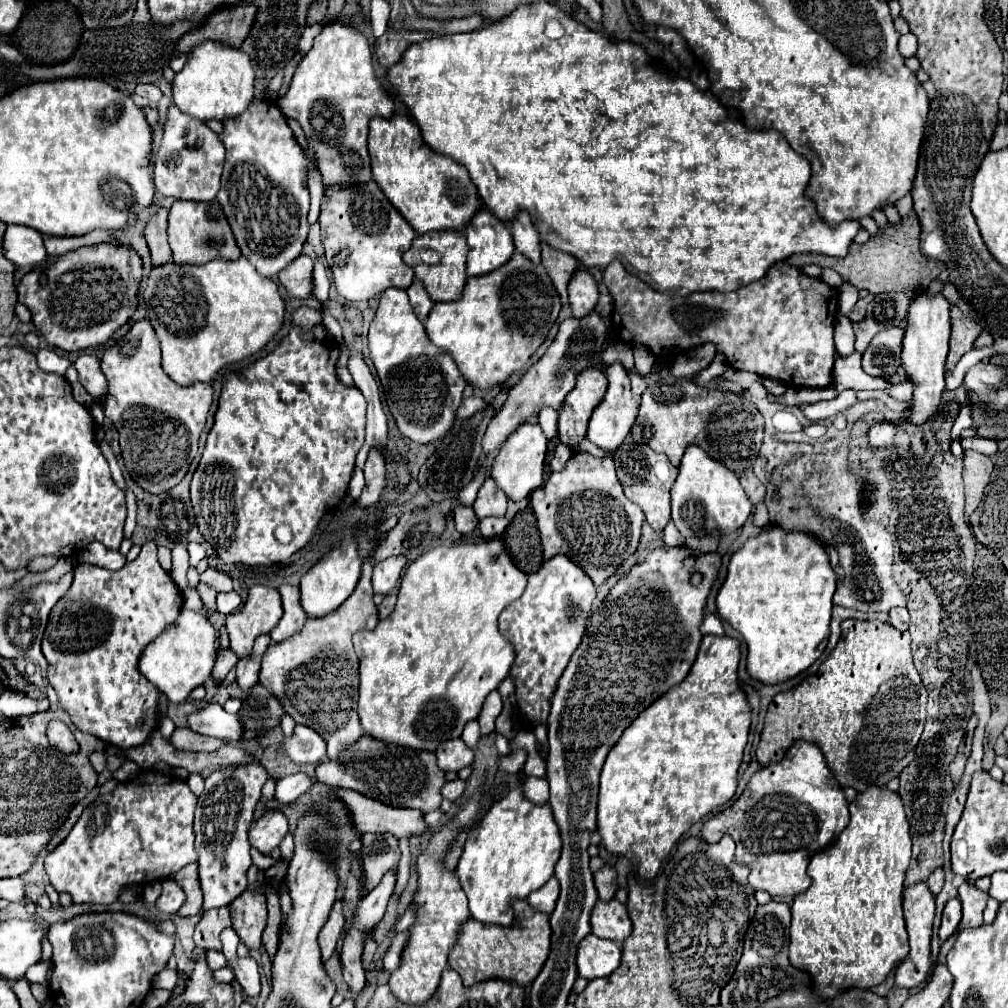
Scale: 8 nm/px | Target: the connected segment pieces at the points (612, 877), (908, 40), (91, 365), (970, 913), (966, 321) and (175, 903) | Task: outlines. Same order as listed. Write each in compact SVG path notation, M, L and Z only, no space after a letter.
M603 867L595 871L595 887L601 901L611 901L617 891L617 873L613 867Z
M912 33L901 35L898 43L898 49L904 58L909 58L915 55L918 43L916 37Z
M79 355L73 367L77 369L79 383L87 389L91 397L101 399L107 395L107 381L105 381L105 375L101 373L99 359L95 355Z
M963 883L959 887L959 899L963 903L963 919L961 919L958 928L964 929L983 925L983 909L985 909L989 895L975 889L973 883Z
M957 305L951 307L951 339L949 339L949 355L947 355L947 367L955 367L955 363L961 359L963 353L973 349L973 341L983 331L981 323L977 323L973 317L965 315Z
M173 877L171 879L165 879L161 885L163 885L163 893L157 899L155 907L161 913L165 913L165 915L173 915L173 913L177 913L183 907L185 893L183 893L183 889L179 887L179 883Z

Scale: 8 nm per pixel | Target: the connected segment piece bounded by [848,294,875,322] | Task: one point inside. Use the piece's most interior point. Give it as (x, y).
(858, 313)

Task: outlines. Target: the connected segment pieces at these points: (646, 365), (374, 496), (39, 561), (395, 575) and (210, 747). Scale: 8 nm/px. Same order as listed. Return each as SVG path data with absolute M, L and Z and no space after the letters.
M633 345L633 353L635 358L635 370L639 371L643 377L651 375L653 365L655 365L655 355L641 345Z
M371 447L363 471L365 471L365 489L363 489L361 497L357 499L357 503L359 503L359 507L369 507L379 501L379 495L385 487L385 477L387 477L385 459L383 459L383 453L379 447Z
M37 557L33 559L33 563L27 565L27 571L31 573L39 573L39 571L47 571L57 563L57 557Z
M405 555L389 557L389 559L381 561L381 563L377 563L373 567L373 589L375 589L375 593L387 595L397 585L405 563L407 563Z
M177 729L171 737L171 743L181 749L181 751L205 751L205 753L213 753L219 747L225 745L223 739L213 739L213 737L205 737L205 735L195 735L189 729Z

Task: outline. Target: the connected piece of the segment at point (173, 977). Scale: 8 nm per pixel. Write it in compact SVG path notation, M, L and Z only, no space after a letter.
M165 967L154 976L152 986L155 989L165 989L172 992L175 989L177 978L176 970Z

